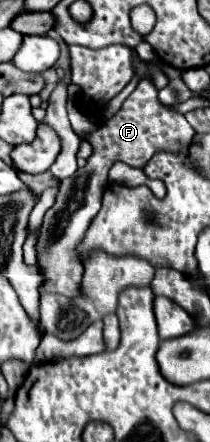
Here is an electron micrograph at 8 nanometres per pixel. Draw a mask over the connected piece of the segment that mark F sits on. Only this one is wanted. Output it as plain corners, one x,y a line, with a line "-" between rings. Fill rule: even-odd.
142,78
136,90
124,100
122,108
106,122
100,124
98,130
84,134
82,138
90,142
92,156
86,160
84,168
78,168
74,176
60,182
56,204
46,212
40,236
38,236
38,264
44,270
46,282
40,292
58,292
64,296
76,296
82,284
84,268
76,260
76,244
84,238
90,222
100,210
102,194
108,182
108,170
114,162
124,162
134,168
144,168
148,160
160,152
170,150
178,152
182,144
190,144
194,138
194,128
188,124
184,114
166,108
158,100
158,90
154,88
150,78

